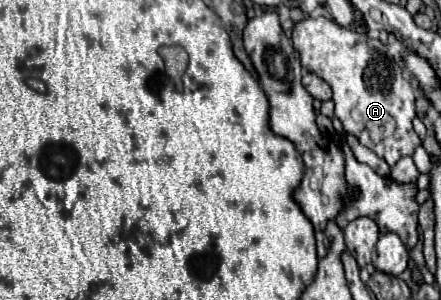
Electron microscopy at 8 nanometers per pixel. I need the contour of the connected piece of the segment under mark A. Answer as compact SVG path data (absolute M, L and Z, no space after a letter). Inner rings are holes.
M320 16L296 22L292 42L300 54L302 68L330 84L334 92L334 116L342 122L346 134L354 134L360 144L376 152L388 166L394 166L402 156L410 156L422 144L412 128L416 106L410 82L404 80L400 66L396 70L394 58L380 40L352 28L342 28L334 20Z

